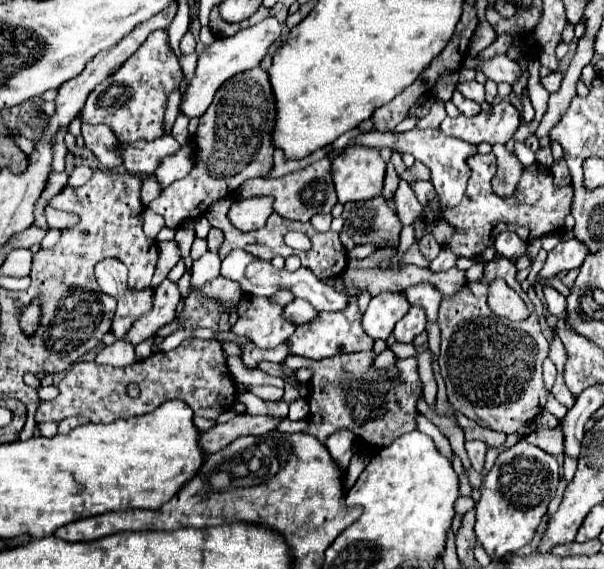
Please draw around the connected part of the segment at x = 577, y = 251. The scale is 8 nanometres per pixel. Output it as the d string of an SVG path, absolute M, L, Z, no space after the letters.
M561 240L547 256L545 266L541 270L541 278L553 278L559 272L569 272L583 264L587 256L587 248L579 240Z

